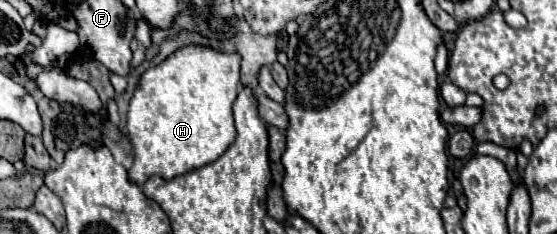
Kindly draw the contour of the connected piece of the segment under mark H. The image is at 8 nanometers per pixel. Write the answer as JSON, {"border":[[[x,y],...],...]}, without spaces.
{"border":[[[183,46],[167,56],[159,66],[147,68],[133,92],[131,106],[127,112],[127,134],[133,144],[135,162],[129,170],[129,178],[135,184],[143,184],[149,176],[173,178],[185,174],[193,168],[209,164],[217,160],[227,146],[235,140],[235,126],[233,126],[233,100],[239,90],[239,66],[241,54],[221,52],[211,46]]]}

